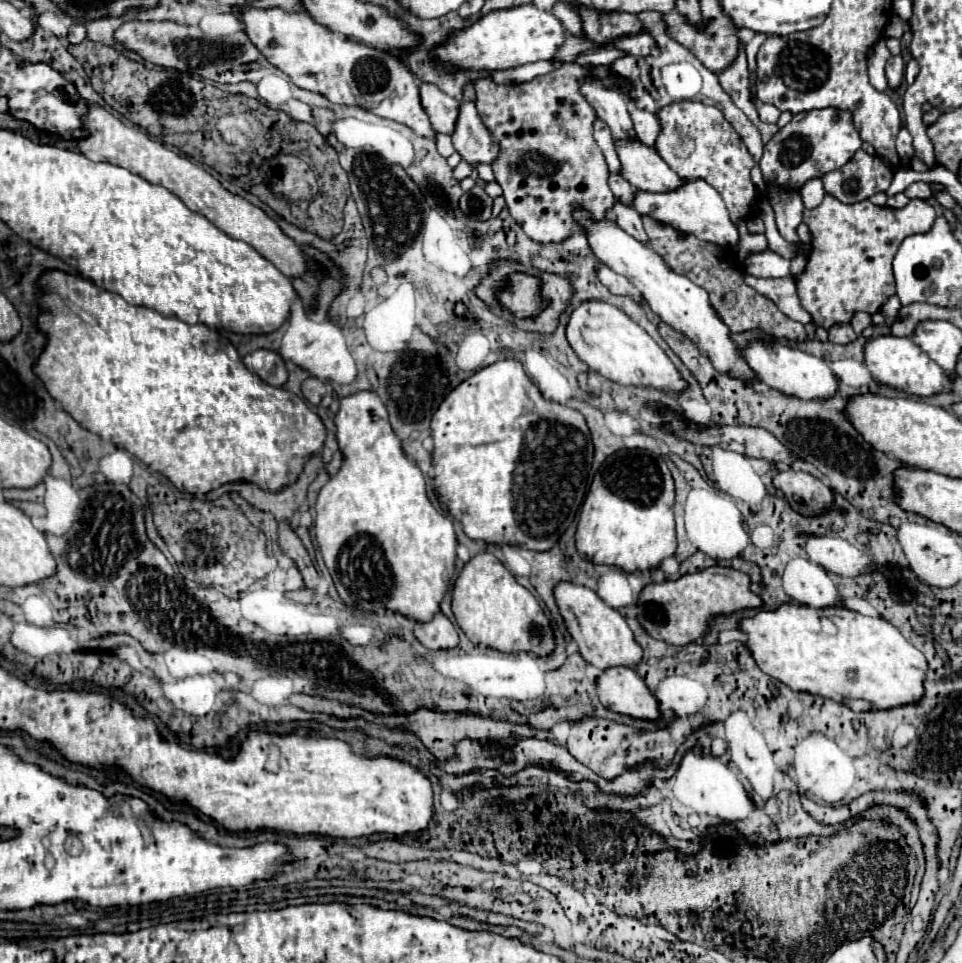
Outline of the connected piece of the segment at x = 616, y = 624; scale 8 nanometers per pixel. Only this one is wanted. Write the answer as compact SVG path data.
M560 581L554 587L554 599L564 619L564 627L572 635L572 639L578 643L578 651L586 659L586 663L598 669L606 669L614 665L636 667L636 663L642 659L642 649L634 641L634 635L626 619L616 609L606 605L592 589L584 585Z

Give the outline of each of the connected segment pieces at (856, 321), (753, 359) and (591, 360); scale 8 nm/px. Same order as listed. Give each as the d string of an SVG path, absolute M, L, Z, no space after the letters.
M856 313L854 317L852 317L852 321L850 321L850 325L854 327L854 333L856 335L862 335L862 331L870 325L870 315L868 313Z
M750 339L748 345L744 349L740 349L740 353L742 353L744 361L748 363L748 367L756 373L756 377L762 383L766 383L768 387L772 387L784 395L798 397L798 399L828 399L836 391L838 379L828 369L824 359L804 353L796 347L780 345L776 341L772 341L772 345L766 345L760 339Z
M604 301L580 303L566 325L566 339L574 353L596 373L620 385L644 385L662 391L680 391L686 381L674 369L672 361L658 343L624 311Z

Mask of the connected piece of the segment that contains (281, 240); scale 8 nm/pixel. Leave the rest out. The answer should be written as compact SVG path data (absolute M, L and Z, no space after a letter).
M88 107L88 113L82 115L82 129L88 131L88 137L78 139L78 149L92 161L108 161L118 167L124 167L154 185L162 185L172 191L182 203L196 213L202 213L218 229L222 229L232 239L252 245L262 257L272 261L286 277L300 277L306 269L316 269L314 263L306 261L296 247L296 243L286 237L280 227L258 207L246 199L226 191L218 179L214 179L204 167L193 162L184 154L164 147L160 140L150 138L147 132L138 126L127 126L108 113L104 107Z

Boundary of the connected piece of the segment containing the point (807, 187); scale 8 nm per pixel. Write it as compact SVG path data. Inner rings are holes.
M816 177L816 179L806 181L806 183L802 185L800 193L802 193L804 207L816 207L816 205L818 205L818 203L824 199L824 195L826 195L824 185L822 185L822 181L820 181L818 177Z

